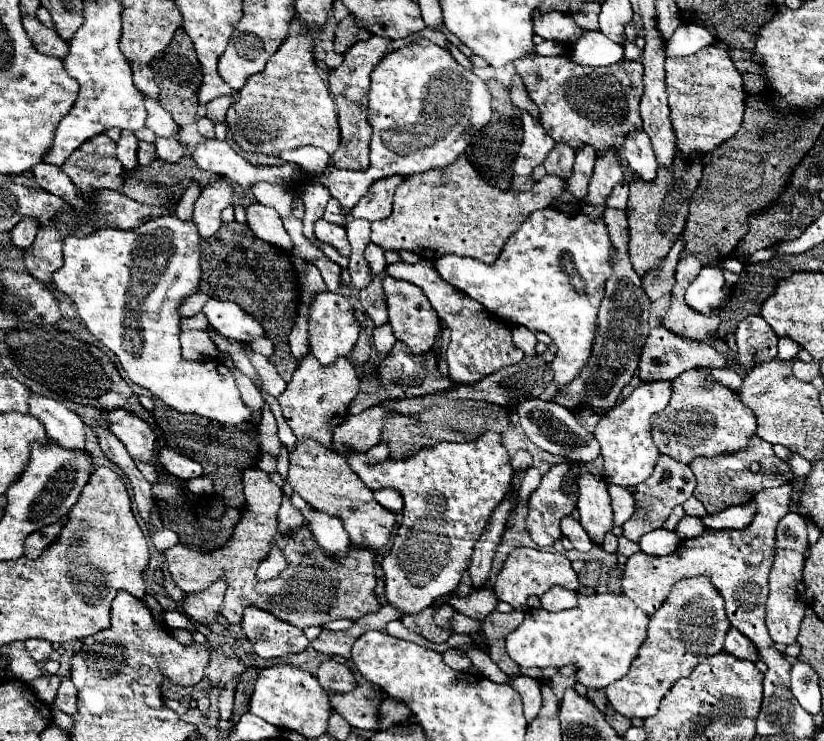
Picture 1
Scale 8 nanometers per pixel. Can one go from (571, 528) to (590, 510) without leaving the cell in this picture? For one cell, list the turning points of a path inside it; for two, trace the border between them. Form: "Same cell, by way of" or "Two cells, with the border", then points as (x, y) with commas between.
Two cells, with the border (579, 521), (581, 523), (582, 529), (585, 530), (586, 535), (589, 535), (589, 540), (592, 542), (593, 545)

